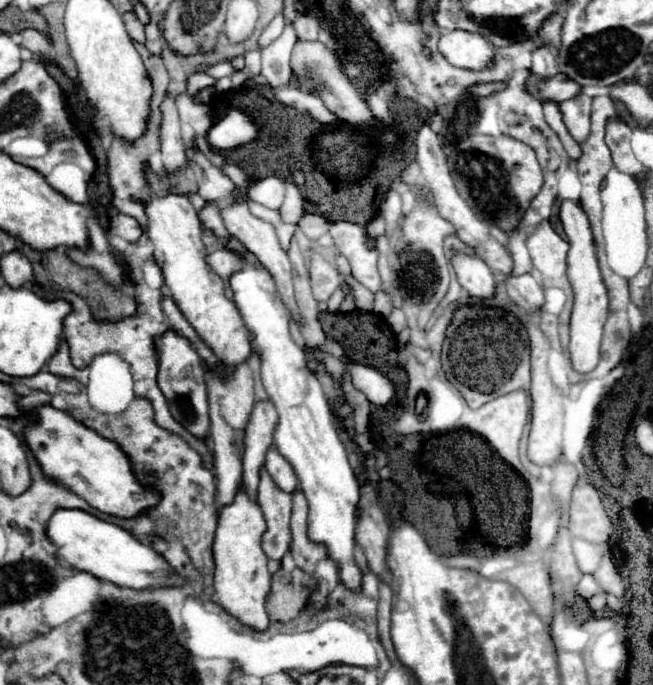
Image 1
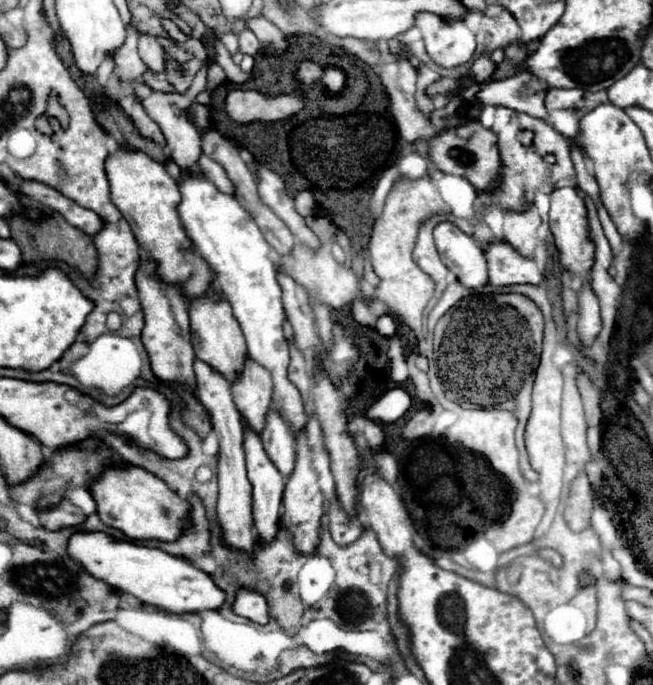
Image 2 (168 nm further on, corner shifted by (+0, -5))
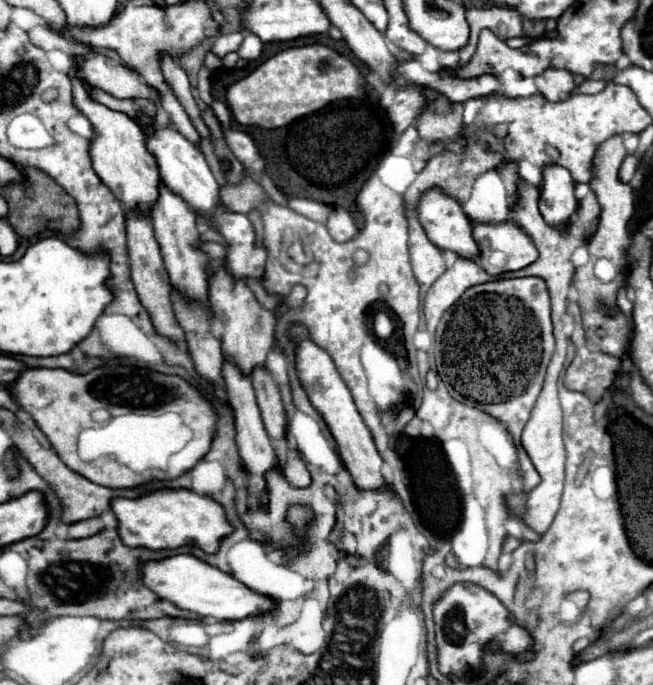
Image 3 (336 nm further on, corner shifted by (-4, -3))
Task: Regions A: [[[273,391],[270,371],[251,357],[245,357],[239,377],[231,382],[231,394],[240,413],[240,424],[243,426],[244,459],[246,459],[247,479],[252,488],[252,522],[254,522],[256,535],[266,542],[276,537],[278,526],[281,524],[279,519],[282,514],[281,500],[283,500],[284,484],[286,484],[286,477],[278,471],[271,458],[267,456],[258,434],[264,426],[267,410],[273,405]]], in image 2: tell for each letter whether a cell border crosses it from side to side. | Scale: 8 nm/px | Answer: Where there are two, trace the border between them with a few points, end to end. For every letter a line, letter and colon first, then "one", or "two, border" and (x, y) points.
A: two, border (240, 416), (242, 415), (246, 422), (257, 432)

